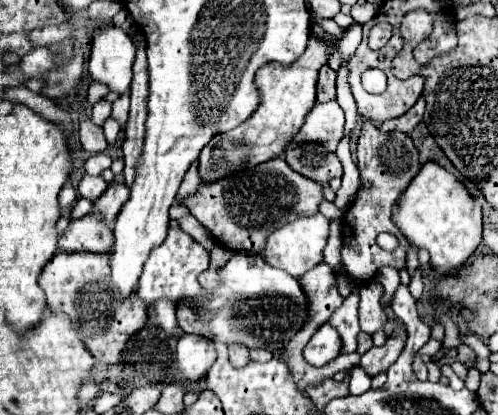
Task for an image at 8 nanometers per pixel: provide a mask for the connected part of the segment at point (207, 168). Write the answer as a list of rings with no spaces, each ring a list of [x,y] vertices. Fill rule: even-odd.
[[[314,35],[308,41],[306,51],[292,65],[268,63],[256,73],[256,85],[260,93],[258,109],[236,129],[226,133],[218,133],[210,139],[210,143],[200,151],[198,173],[202,183],[214,183],[232,175],[242,167],[256,167],[264,161],[270,161],[286,149],[286,145],[296,137],[300,127],[304,125],[306,115],[316,103],[316,77],[318,69],[328,61],[328,45]]]

